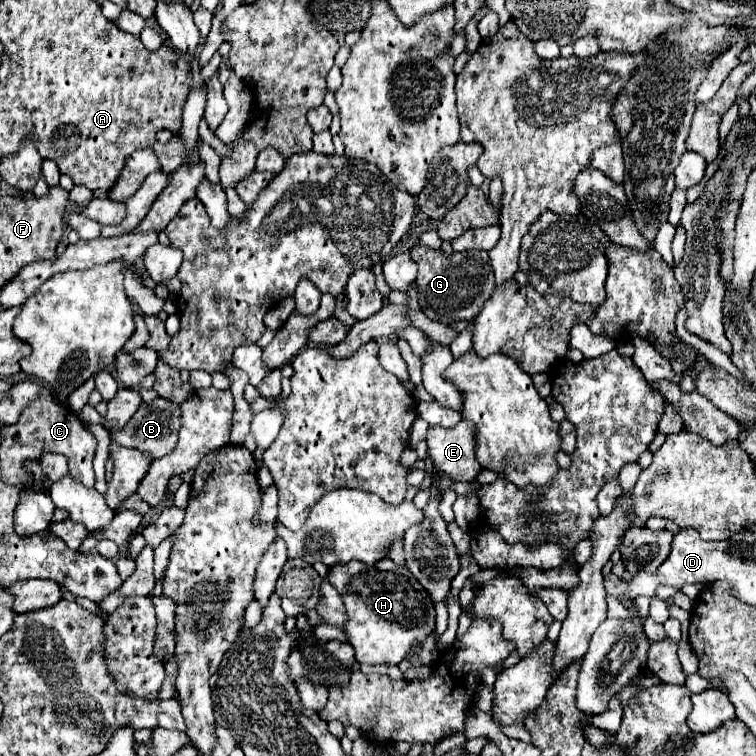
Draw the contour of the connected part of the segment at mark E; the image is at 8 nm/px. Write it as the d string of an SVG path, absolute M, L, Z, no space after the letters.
M466 421L452 429L430 427L426 445L432 465L452 481L474 481L482 471L474 459L474 427Z

